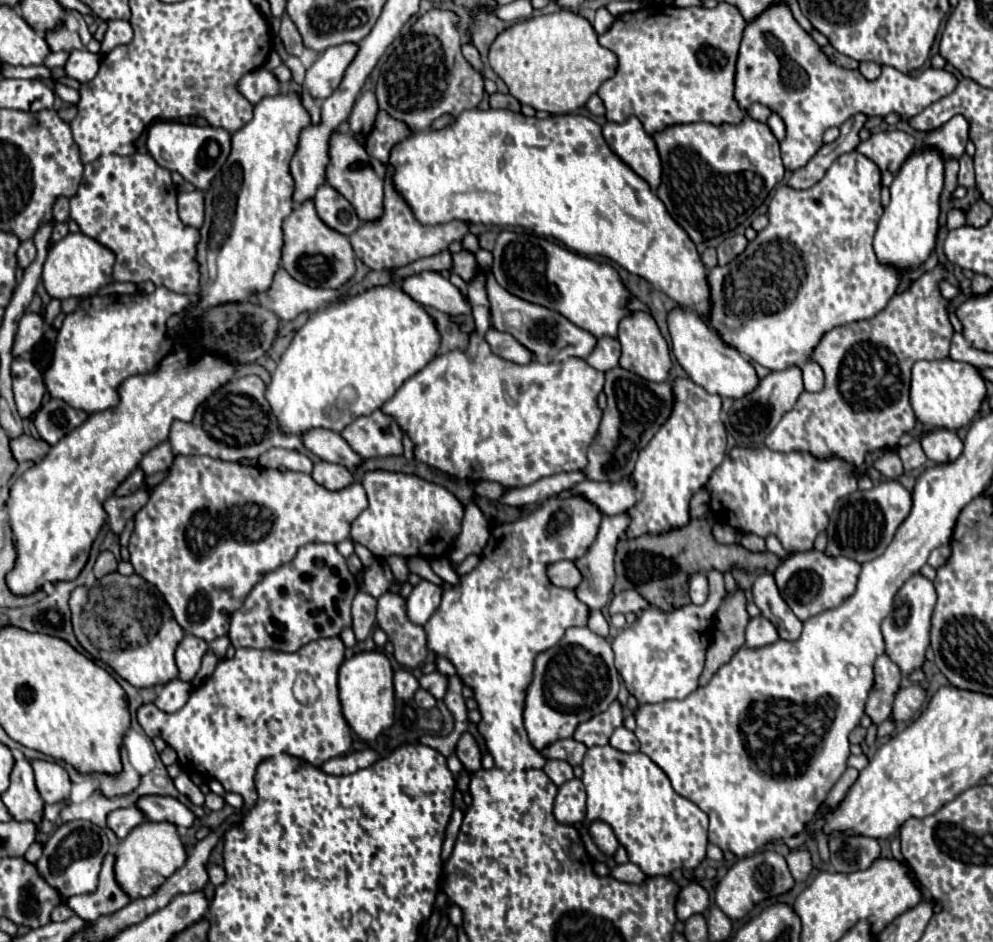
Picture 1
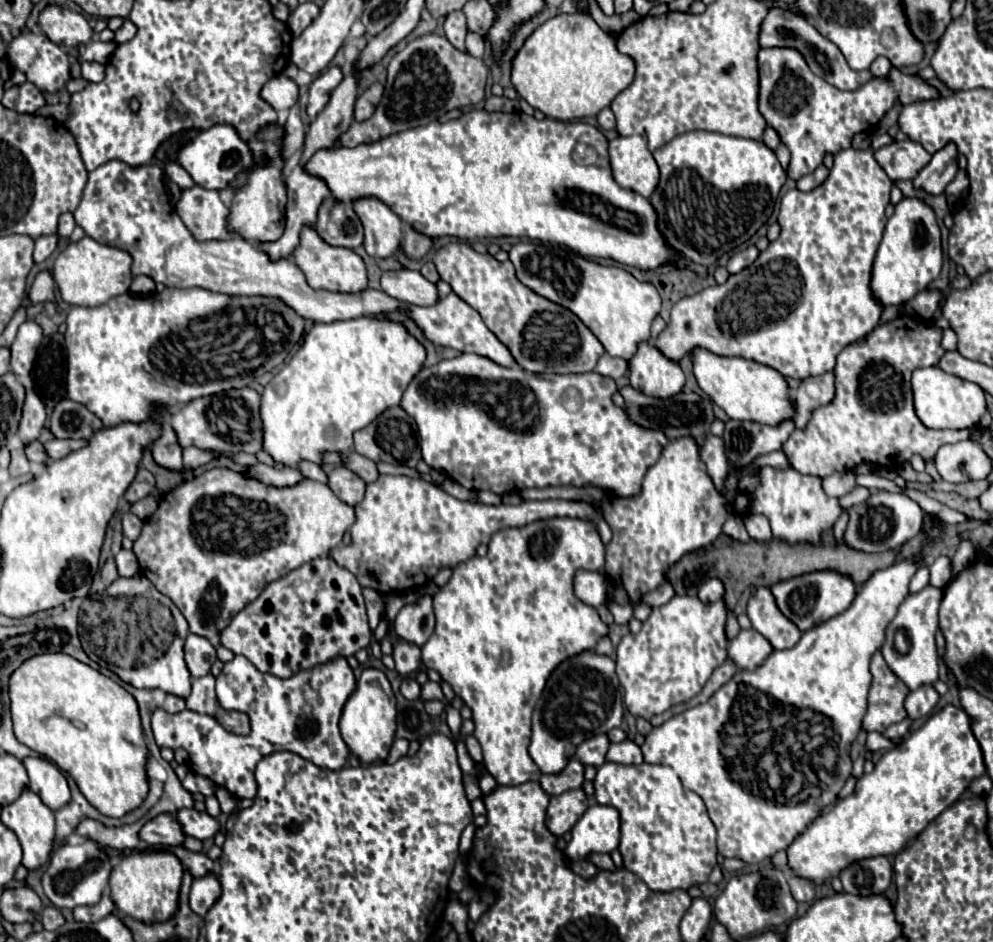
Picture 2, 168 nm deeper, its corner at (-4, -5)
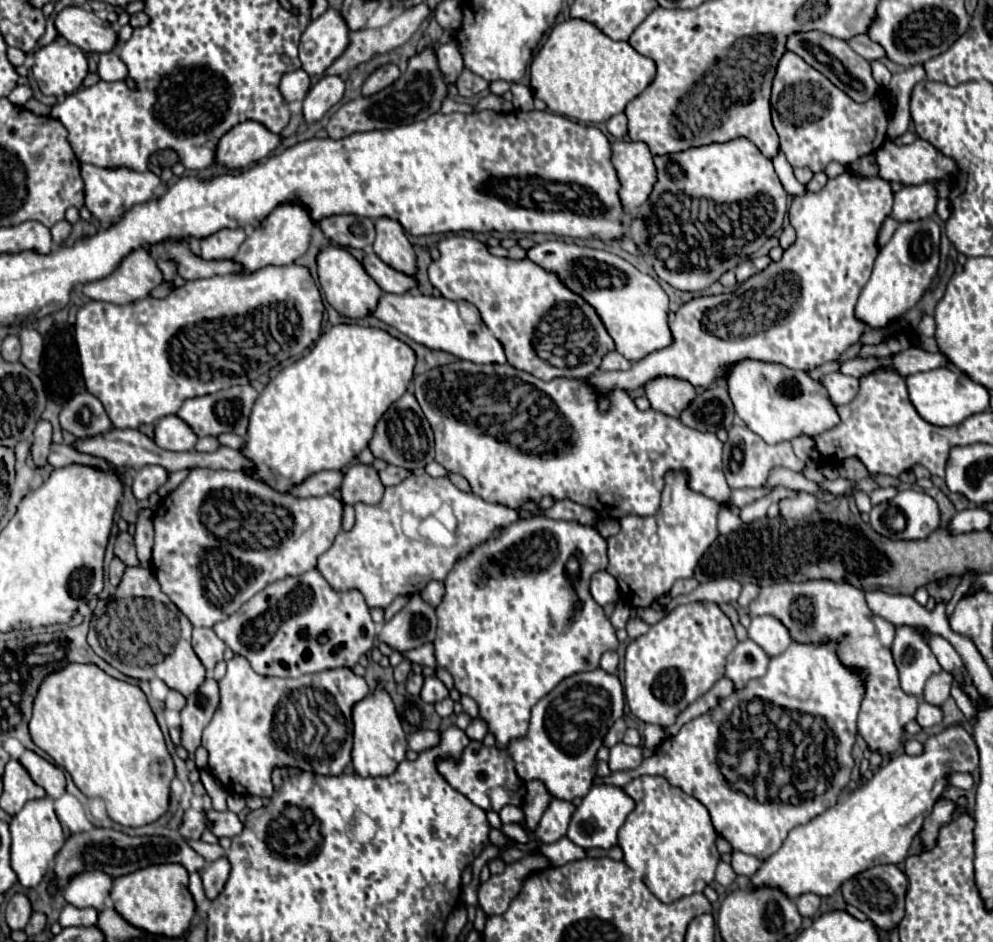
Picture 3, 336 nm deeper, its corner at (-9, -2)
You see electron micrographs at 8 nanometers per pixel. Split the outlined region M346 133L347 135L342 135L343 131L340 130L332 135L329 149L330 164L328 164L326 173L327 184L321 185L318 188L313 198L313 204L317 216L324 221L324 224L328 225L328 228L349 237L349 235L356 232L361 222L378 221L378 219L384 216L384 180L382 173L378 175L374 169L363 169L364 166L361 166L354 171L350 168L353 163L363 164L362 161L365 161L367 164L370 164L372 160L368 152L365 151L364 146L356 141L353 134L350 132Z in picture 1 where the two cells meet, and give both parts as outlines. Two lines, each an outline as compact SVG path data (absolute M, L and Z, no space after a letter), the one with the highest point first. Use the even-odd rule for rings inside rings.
M340 130L332 135L329 149L330 164L328 164L326 178L327 184L336 189L342 197L354 207L354 212L360 218L360 222L378 221L384 216L384 180L382 173L378 175L374 169L363 169L364 166L356 168L355 171L350 168L353 163L367 164L372 163L368 152L364 146L360 145L353 134L346 132L347 135L342 135Z
M329 184L321 185L313 198L316 214L328 228L349 237L361 225L354 207Z

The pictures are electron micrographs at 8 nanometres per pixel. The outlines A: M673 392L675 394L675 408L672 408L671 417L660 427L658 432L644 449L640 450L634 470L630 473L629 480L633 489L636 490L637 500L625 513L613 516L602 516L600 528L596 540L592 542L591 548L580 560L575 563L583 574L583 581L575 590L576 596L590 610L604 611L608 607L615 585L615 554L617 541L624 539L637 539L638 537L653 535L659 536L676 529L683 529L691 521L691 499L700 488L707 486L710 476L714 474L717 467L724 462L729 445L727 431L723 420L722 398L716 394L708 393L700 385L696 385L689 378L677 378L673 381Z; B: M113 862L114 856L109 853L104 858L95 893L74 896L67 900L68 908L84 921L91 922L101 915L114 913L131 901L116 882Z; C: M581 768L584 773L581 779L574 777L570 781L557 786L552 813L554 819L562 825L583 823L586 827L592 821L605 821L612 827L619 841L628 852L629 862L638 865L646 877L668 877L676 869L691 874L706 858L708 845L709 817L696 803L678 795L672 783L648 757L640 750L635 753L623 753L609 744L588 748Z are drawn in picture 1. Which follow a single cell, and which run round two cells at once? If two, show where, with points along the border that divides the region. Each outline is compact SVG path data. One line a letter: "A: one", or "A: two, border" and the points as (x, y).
A: two, border (625, 511), (628, 523), (620, 535), (621, 537)
B: one
C: two, border (581, 779), (586, 793), (586, 813), (583, 822)

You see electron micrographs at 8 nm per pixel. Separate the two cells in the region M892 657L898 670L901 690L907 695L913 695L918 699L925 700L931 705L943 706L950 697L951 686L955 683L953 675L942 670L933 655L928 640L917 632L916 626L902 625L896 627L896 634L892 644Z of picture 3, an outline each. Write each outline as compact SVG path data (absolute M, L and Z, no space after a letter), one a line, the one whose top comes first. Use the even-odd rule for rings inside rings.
M916 626L896 627L892 657L898 670L901 690L922 698L927 680L942 671L928 640L917 632Z
M945 670L933 674L927 680L921 699L927 703L931 703L931 705L943 706L943 703L950 697L949 692L953 683L955 683L953 675Z

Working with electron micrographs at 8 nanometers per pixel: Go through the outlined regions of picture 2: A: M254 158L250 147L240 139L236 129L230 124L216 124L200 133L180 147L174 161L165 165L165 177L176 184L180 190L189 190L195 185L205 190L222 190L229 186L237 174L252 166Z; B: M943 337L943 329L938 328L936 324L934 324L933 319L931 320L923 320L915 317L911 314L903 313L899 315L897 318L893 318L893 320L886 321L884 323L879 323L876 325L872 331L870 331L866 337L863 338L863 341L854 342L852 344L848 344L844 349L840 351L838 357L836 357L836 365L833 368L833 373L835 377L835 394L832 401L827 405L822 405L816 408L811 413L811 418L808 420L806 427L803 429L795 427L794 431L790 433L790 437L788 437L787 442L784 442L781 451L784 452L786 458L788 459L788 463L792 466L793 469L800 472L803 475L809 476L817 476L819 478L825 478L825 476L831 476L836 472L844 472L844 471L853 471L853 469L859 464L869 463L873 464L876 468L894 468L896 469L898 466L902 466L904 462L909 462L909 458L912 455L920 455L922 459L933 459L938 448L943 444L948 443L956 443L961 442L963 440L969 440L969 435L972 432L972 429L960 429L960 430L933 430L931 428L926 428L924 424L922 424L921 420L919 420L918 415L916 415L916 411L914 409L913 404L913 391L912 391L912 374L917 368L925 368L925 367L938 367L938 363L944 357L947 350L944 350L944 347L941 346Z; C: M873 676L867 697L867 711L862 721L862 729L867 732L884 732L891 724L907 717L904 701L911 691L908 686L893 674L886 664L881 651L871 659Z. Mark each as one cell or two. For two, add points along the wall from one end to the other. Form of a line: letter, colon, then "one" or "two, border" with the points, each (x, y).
A: two, border (174, 160), (191, 177), (195, 184)
B: one
C: one

